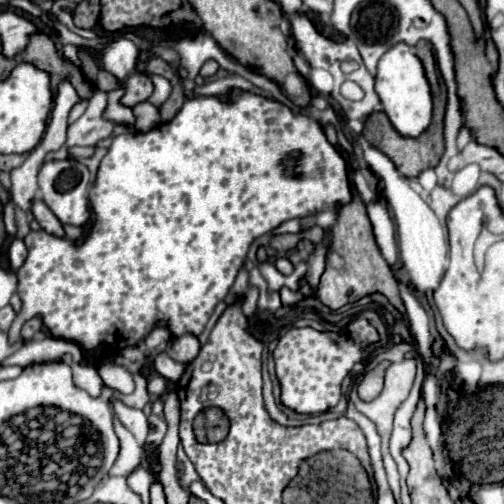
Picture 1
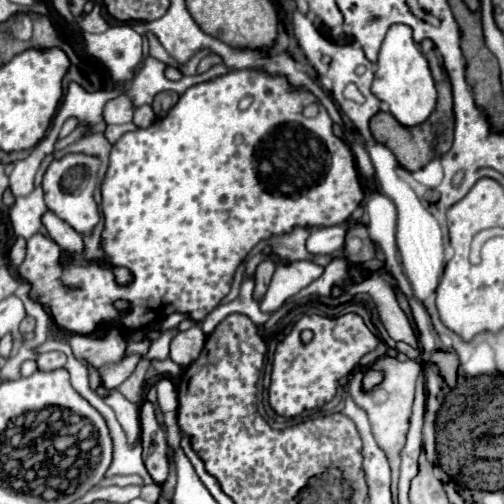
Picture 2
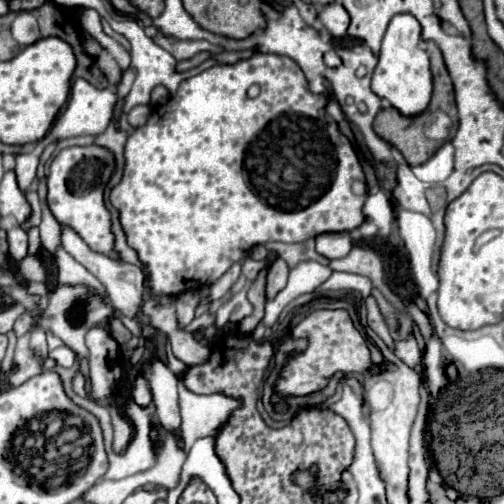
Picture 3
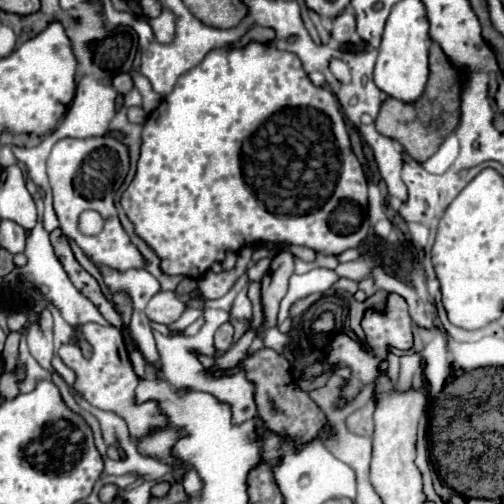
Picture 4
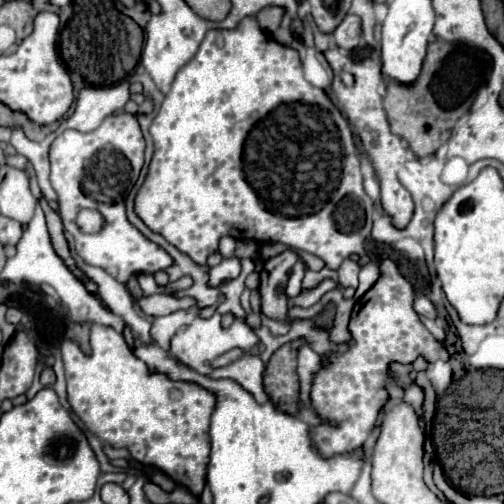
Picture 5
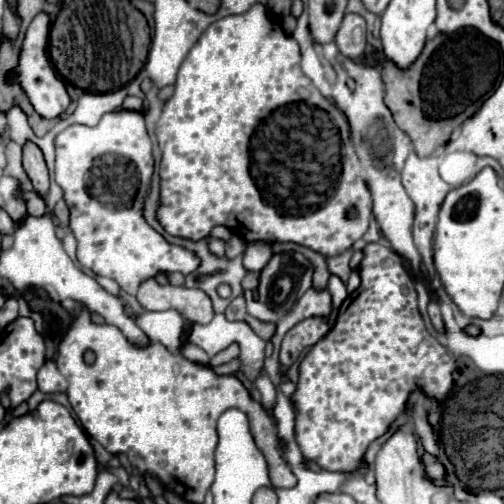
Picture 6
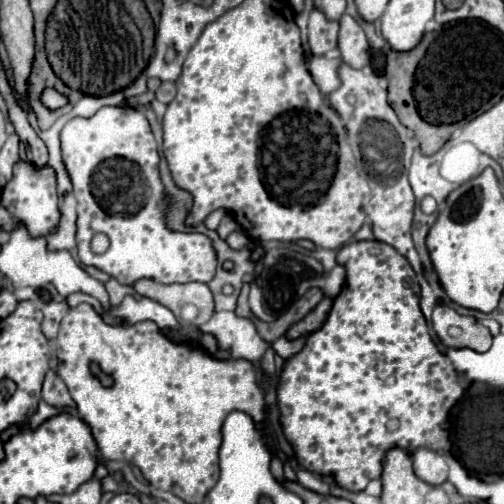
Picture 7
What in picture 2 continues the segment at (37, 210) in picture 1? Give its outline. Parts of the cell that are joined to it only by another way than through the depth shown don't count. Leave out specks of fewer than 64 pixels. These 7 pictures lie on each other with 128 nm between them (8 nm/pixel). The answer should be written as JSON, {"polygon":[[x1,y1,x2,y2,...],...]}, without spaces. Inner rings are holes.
{"polygon":[[46,212,42,218,50,238,68,254,82,254,84,252,84,238,78,234,72,226,68,226,64,220,60,220,56,214]]}

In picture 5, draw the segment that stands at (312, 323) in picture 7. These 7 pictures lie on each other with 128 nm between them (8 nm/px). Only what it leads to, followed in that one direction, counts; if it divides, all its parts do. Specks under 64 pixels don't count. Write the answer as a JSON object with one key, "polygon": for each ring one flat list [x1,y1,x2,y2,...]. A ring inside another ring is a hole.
{"polygon":[[298,338,290,344,284,344,268,362,264,372,264,388,272,400,280,404,286,412,296,412,298,402,298,374,296,374,296,360,298,348,304,346,306,340]]}

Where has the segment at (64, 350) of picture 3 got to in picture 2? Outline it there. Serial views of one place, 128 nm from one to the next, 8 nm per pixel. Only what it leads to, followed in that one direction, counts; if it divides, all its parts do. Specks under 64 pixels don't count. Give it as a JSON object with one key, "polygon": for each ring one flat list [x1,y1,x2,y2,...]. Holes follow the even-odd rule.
{"polygon":[[44,352,38,358,38,368,40,370,56,370,66,364,66,354,62,352]]}

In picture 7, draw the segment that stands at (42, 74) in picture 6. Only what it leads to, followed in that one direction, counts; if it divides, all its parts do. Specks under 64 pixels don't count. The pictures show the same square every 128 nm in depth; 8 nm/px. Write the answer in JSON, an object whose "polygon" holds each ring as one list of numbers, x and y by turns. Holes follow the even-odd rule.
{"polygon":[[46,88,46,90,44,90,42,100,44,100,44,106,48,106,48,108,52,108,52,110,62,108,62,106,68,104,68,100,66,100,60,92,56,92,56,90,52,90,52,88]]}

